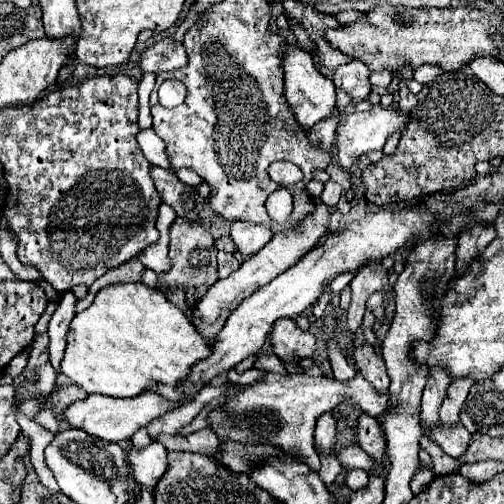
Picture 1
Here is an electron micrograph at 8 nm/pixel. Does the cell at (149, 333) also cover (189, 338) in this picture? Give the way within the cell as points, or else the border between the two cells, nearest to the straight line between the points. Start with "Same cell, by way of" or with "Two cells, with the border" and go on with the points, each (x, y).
Same cell, by way of (169, 338)

